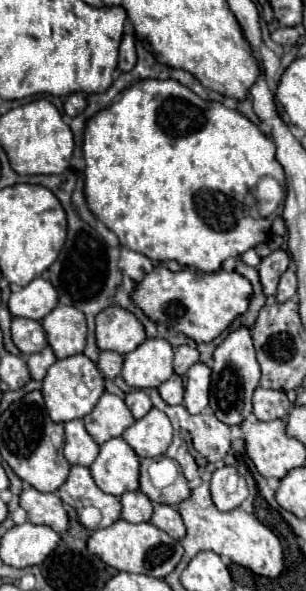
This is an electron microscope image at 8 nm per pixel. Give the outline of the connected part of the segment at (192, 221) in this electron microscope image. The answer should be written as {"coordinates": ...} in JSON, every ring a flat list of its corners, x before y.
{"coordinates":[[175,79,135,81,131,87,127,87,121,93,121,97,111,107,99,111,95,117,91,117,87,121,85,141,83,141,83,157,85,157,85,163,87,163,87,167,85,167,85,199,87,199,87,205,89,205,91,213,99,221,103,221,119,237,123,247,127,247,131,251,137,251,137,253,143,253,153,261,175,259,185,267,195,267,195,269,205,271,205,273,215,273,215,271,221,269,221,263,225,259,239,257,245,251,249,251,251,247,255,247,255,245,259,245,259,243,263,243,271,237,271,223,273,223,271,217,253,219,253,217,249,217,249,213,241,213,241,211,245,211,243,199,245,199,249,187,253,187,261,177,269,175,269,177,275,177,281,185,285,183,285,173,283,173,283,167,275,159,275,149,277,147,275,147,273,139,263,135,261,129,257,125,253,125,245,115,241,115,235,109,225,107,223,103,201,99,199,95,195,95,191,89,187,89,185,85,181,85]]}

